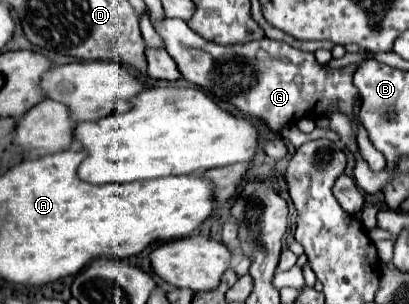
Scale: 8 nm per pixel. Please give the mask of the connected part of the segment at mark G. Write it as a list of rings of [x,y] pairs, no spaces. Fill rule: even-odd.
[[[164,18],[156,24],[156,32],[164,38],[164,48],[178,64],[184,80],[214,92],[216,98],[230,102],[242,116],[260,120],[268,130],[280,134],[294,120],[304,116],[318,120],[322,114],[336,110],[348,116],[354,136],[358,134],[358,118],[354,114],[358,88],[352,84],[352,76],[360,62],[348,64],[344,70],[330,68],[320,64],[314,54],[270,38],[224,46],[204,40],[186,22],[176,18]]]

